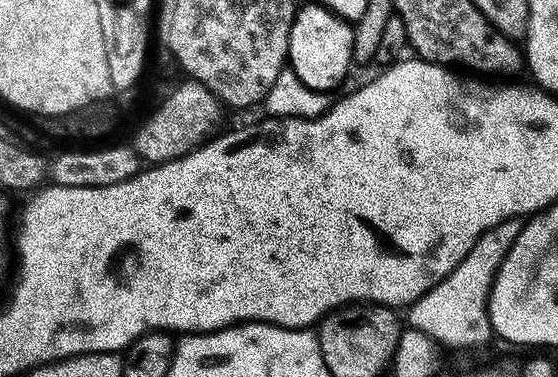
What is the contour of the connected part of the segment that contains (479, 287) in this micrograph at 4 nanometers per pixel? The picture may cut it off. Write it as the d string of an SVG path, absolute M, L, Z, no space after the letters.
M513 217L511 220L504 221L502 224L499 224L494 229L490 229L486 233L482 233L479 240L476 241L475 244L473 244L473 247L471 251L468 252L468 255L464 257L460 261L459 264L454 267L448 276L446 276L443 280L438 281L432 288L428 290L428 292L424 293L423 296L420 297L417 301L413 302L412 305L408 308L407 313L409 313L409 321L407 317L407 323L410 328L414 328L417 330L423 331L428 337L432 338L434 341L436 341L438 344L441 344L442 346L449 346L449 347L475 347L477 345L483 345L485 344L490 338L494 336L494 331L492 327L490 326L490 319L489 319L489 313L488 313L488 302L489 302L489 295L490 291L493 288L494 279L497 275L497 271L500 268L500 265L505 260L506 254L509 253L510 247L514 245L515 239L518 238L518 236L522 233L522 227L524 225L524 220L519 217Z

